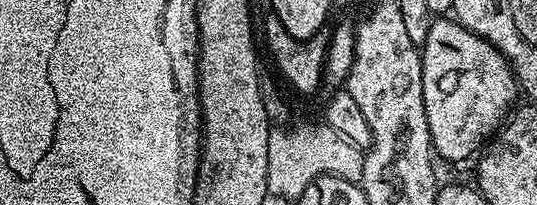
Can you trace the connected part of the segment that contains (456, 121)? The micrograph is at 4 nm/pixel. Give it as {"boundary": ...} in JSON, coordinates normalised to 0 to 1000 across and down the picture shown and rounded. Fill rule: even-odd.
{"boundary":[[[844,88],[808,93],[803,146],[795,146],[795,205],[782,220],[782,244],[788,498],[795,537],[795,615],[806,737],[819,776],[823,761],[829,780],[866,780],[881,737],[886,746],[950,561],[948,522],[961,498],[963,468],[966,473],[966,415],[955,332],[920,215],[870,146]]]}

